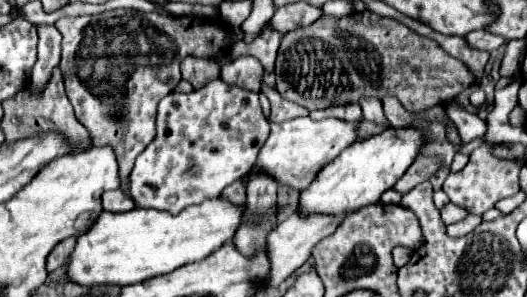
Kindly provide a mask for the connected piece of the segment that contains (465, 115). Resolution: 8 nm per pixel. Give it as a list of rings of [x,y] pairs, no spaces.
[[[456,99],[446,103],[446,113],[456,123],[456,127],[460,131],[460,143],[454,145],[456,153],[460,153],[464,145],[468,145],[472,139],[478,139],[486,131],[486,121],[468,113]]]

